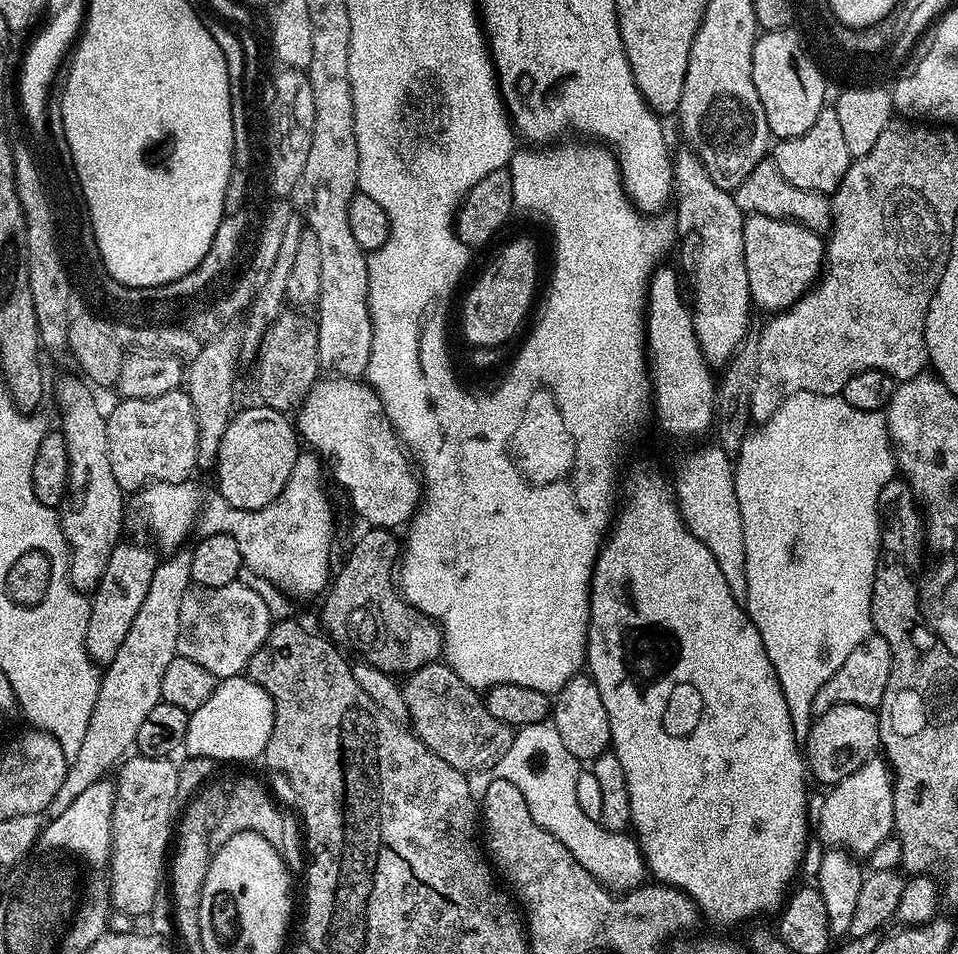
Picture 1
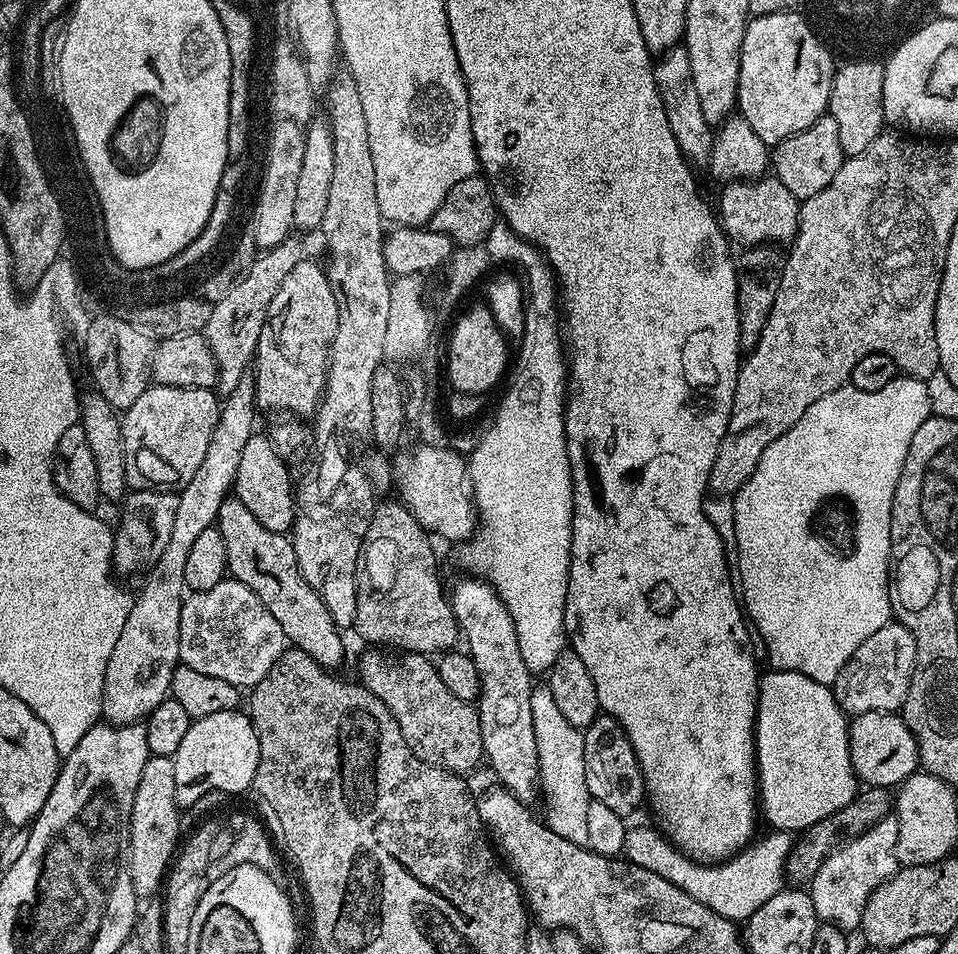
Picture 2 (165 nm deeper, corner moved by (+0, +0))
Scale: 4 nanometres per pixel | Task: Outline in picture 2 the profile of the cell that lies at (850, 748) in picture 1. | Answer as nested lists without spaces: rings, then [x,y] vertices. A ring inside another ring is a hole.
[[[867,712],[852,716],[848,734],[849,754],[856,779],[867,787],[895,789],[921,767],[916,735],[906,726],[903,715],[896,712]]]

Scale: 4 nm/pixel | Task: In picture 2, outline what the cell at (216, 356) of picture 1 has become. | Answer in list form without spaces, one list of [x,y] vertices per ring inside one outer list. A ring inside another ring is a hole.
[[[296,238],[286,239],[278,246],[261,251],[243,276],[221,295],[224,297],[213,303],[214,314],[202,331],[216,359],[216,382],[221,393],[227,394],[234,390],[234,386],[245,376],[262,334],[260,326],[266,318],[274,294],[278,294],[278,286],[282,286],[286,274],[290,274],[290,270],[294,270],[294,266],[298,266],[298,262],[305,256],[303,246]]]

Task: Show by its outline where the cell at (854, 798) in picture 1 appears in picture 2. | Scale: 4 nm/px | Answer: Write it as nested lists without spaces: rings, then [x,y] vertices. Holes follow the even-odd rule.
[[[895,815],[882,817],[874,826],[867,828],[861,836],[833,850],[818,866],[818,874],[810,881],[810,895],[817,917],[825,924],[835,924],[845,930],[859,929],[866,902],[870,894],[882,886],[898,871],[896,843],[899,822]]]

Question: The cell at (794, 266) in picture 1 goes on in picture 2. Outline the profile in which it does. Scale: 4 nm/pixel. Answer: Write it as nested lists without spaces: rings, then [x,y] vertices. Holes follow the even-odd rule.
[[[765,174],[755,180],[736,180],[719,189],[718,219],[724,235],[733,245],[744,248],[784,246],[796,237],[801,201],[796,199],[775,175]]]

